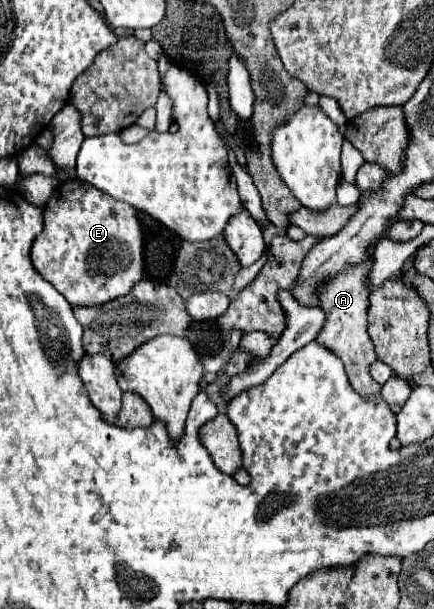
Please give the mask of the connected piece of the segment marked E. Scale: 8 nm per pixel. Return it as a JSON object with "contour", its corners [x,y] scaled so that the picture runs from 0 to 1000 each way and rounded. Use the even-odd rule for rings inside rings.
{"contour":[[[198,297],[143,300],[101,340],[101,379],[74,402],[83,445],[120,465],[166,504],[217,504],[295,484],[327,458],[327,373],[313,343]],[[184,307],[184,327],[166,327],[166,310]]]}

